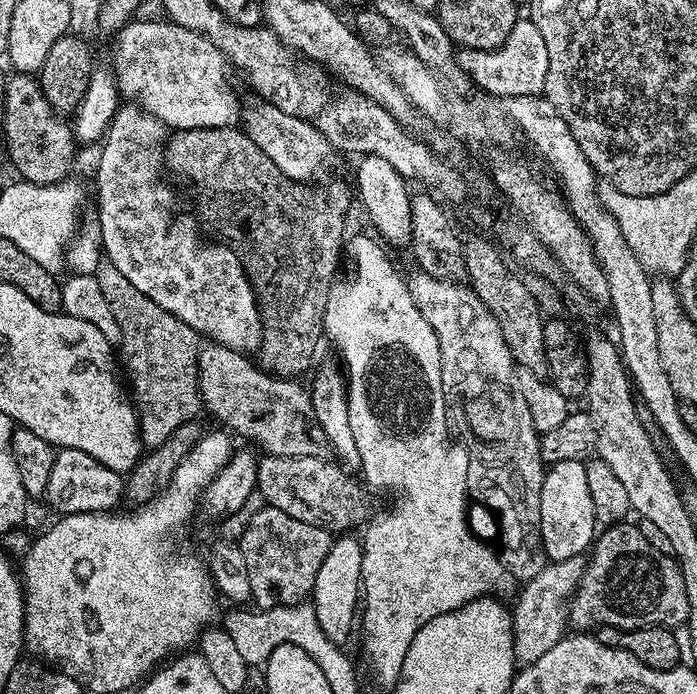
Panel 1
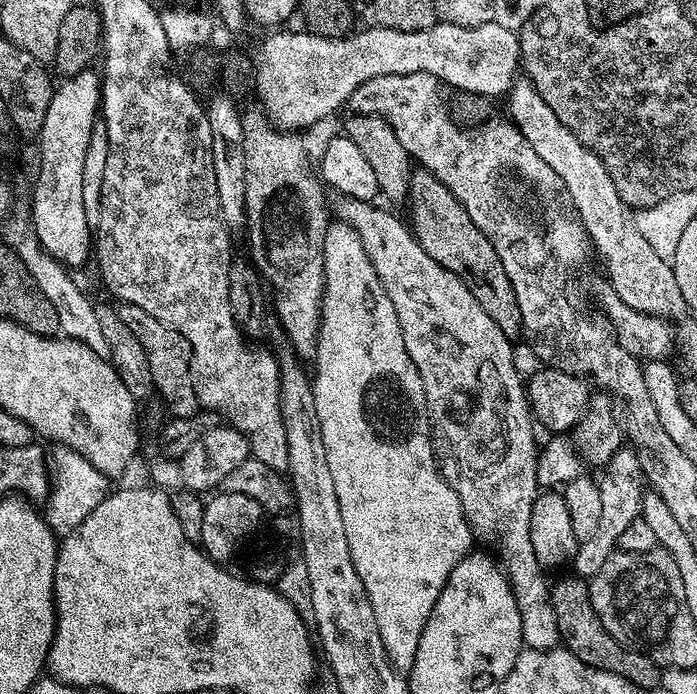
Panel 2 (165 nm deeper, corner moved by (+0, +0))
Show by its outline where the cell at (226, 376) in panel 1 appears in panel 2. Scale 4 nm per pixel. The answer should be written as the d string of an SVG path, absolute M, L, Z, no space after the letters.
M123 302L115 305L118 318L126 322L126 326L134 332L134 337L142 344L146 352L146 362L149 363L150 374L153 376L155 391L164 399L164 404L169 408L171 415L188 416L194 415L198 411L198 401L196 399L196 384L194 383L193 373L190 371L190 361L192 358L192 347L186 338L178 330L158 322L142 306L125 304Z

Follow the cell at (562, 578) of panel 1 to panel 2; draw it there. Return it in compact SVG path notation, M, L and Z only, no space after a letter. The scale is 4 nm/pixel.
M622 446L610 462L603 465L601 476L598 476L600 493L602 494L602 515L598 518L598 526L590 539L579 545L574 557L575 575L581 578L590 578L602 570L606 558L610 558L617 551L622 533L630 527L634 518L641 516L640 507L644 501L645 487L640 486L642 469L640 467L639 455L631 447Z

